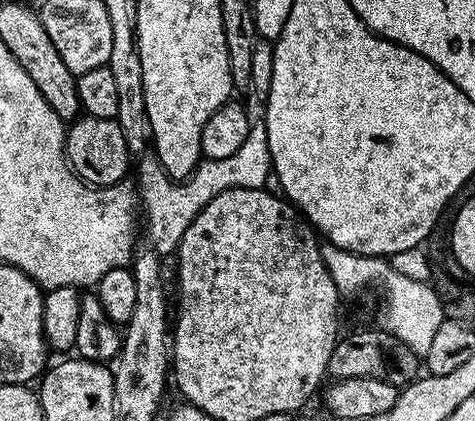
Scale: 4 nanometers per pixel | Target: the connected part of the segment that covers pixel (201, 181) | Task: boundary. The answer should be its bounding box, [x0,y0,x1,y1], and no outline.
[138,121,272,256]

